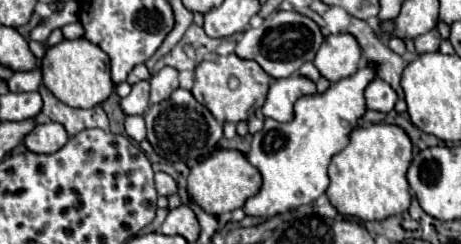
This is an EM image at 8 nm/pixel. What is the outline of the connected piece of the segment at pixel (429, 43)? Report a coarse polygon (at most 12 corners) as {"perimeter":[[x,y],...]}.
{"perimeter":[[437,28],[415,38],[417,54],[437,52],[441,36]]}

